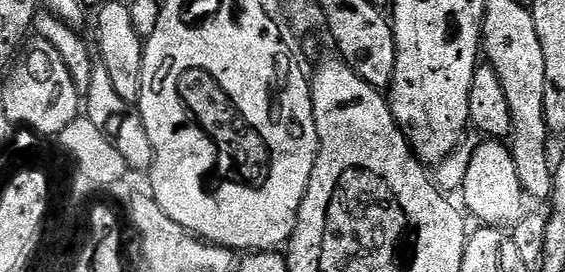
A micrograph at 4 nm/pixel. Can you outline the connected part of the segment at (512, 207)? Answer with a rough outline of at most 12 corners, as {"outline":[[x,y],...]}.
{"outline":[[502,141],[474,147],[461,194],[483,226],[514,228],[525,193]]}

